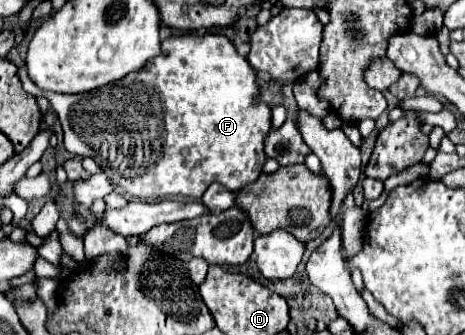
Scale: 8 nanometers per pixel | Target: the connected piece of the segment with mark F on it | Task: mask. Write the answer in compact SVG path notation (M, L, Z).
M182 34L182 36L172 36L166 38L162 42L162 52L158 56L154 56L152 60L146 62L146 66L138 72L132 72L128 76L124 76L118 82L112 82L108 86L102 86L98 90L90 90L86 94L56 94L56 92L42 92L40 88L36 88L28 74L26 68L18 68L20 80L24 84L24 90L30 92L32 96L44 96L52 110L58 114L58 120L62 124L62 132L64 132L64 148L70 154L76 156L90 156L92 160L98 160L98 166L102 168L102 172L110 178L110 182L118 188L122 188L124 192L132 194L132 196L140 196L140 198L164 198L164 196L190 196L190 198L202 198L202 194L206 192L206 188L212 182L218 182L222 186L226 186L230 192L238 192L242 190L246 184L252 184L260 172L262 166L266 162L266 154L264 154L264 138L270 132L270 108L266 104L254 104L254 96L258 94L258 84L256 84L256 74L250 68L248 60L244 56L240 56L236 52L236 48L232 46L232 42L222 36L222 34L202 34L202 36L194 36L194 34Z

